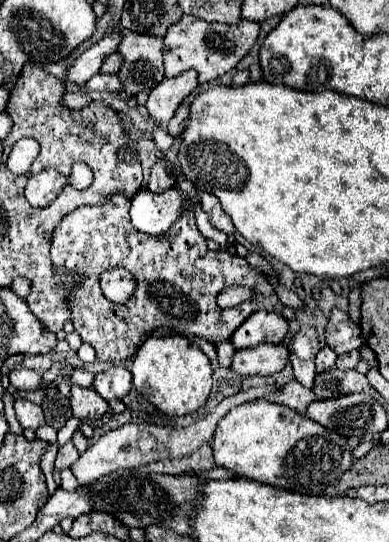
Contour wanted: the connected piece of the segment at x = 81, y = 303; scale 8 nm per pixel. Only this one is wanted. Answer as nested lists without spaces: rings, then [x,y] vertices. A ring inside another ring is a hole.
[[[112,196],[106,204],[100,206],[82,206],[74,210],[72,214],[64,216],[64,220],[56,226],[54,238],[52,238],[52,262],[58,268],[68,268],[80,276],[84,276],[82,286],[70,296],[70,308],[72,308],[72,322],[80,338],[88,344],[94,346],[96,350],[96,360],[98,362],[120,362],[126,360],[134,354],[138,344],[142,342],[142,336],[148,334],[150,330],[156,330],[160,326],[174,328],[176,332],[190,332],[196,334],[212,344],[224,342],[232,336],[232,332],[256,310],[274,310],[282,314],[288,322],[296,318],[294,310],[288,306],[282,306],[282,302],[276,296],[276,290],[268,282],[268,278],[252,268],[244,258],[230,254],[228,250],[212,252],[206,246],[206,238],[198,232],[196,228],[196,218],[190,208],[184,208],[180,218],[174,222],[172,230],[160,236],[146,236],[140,234],[132,224],[128,216],[130,208],[130,198],[126,196]],[[110,268],[126,268],[134,280],[136,280],[136,290],[132,294],[132,306],[122,306],[110,302],[98,284],[98,274]],[[228,286],[246,286],[256,292],[256,298],[250,302],[242,302],[232,308],[220,308],[216,298],[218,294],[228,288]]]

